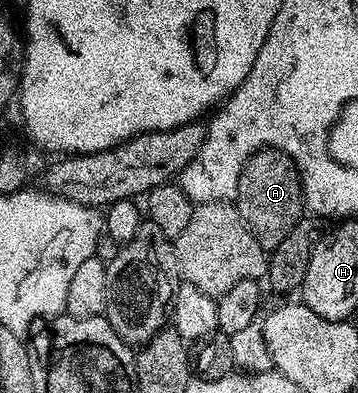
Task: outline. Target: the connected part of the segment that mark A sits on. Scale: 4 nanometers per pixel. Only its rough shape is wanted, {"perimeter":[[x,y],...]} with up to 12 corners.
{"perimeter":[[259,151],[239,175],[237,210],[266,251],[306,212],[297,164]]}

